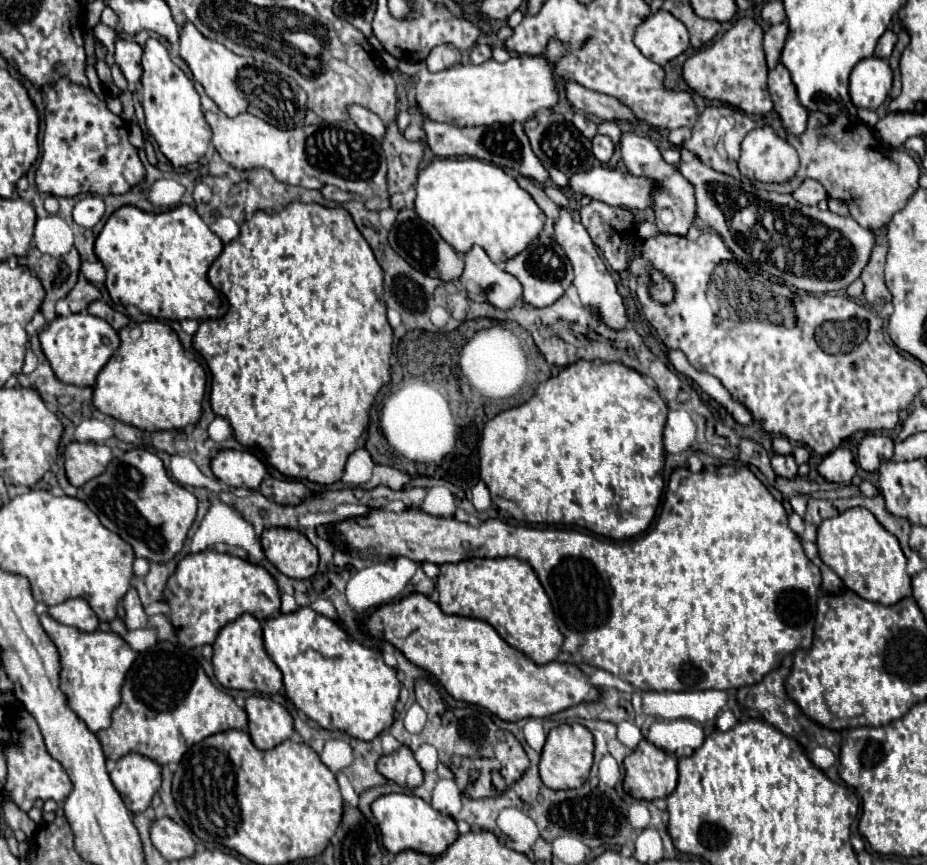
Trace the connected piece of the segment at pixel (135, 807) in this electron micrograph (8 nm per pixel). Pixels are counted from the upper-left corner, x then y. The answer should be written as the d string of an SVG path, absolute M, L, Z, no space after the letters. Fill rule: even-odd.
M129 752L117 760L115 770L111 772L111 782L125 806L137 814L151 804L153 794L159 790L161 766L143 754Z

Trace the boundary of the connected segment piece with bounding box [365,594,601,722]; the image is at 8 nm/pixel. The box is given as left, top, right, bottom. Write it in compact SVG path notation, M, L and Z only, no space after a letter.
M411 594L399 602L383 604L371 614L365 630L371 636L391 642L413 664L437 676L455 700L483 706L507 722L545 718L581 702L601 698L601 690L575 664L549 662L539 666L509 646L485 620L445 614L437 602L423 594Z

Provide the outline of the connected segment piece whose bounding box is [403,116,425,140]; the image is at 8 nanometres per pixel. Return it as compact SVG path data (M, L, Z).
M411 118L411 124L407 126L407 130L403 132L405 136L407 136L407 140L423 140L425 136L423 136L423 128L421 128L421 124L419 124L419 118Z

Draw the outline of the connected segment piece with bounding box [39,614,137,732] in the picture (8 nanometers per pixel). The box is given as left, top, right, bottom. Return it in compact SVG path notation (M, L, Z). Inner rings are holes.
M41 614L41 624L45 632L51 636L61 656L61 690L69 698L69 706L77 712L77 716L87 724L91 732L99 732L109 728L111 712L119 706L121 686L127 670L137 658L137 652L115 632L81 632L73 626L59 624L51 620L51 616Z

